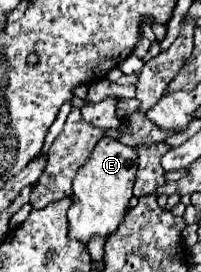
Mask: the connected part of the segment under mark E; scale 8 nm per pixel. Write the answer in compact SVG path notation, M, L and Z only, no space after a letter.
M102 137L96 143L90 159L78 169L72 181L74 195L72 207L68 209L68 223L70 223L68 235L72 239L88 243L92 235L108 237L110 233L114 233L126 215L128 201L132 199L136 171L138 171L136 149L122 145L112 137Z

